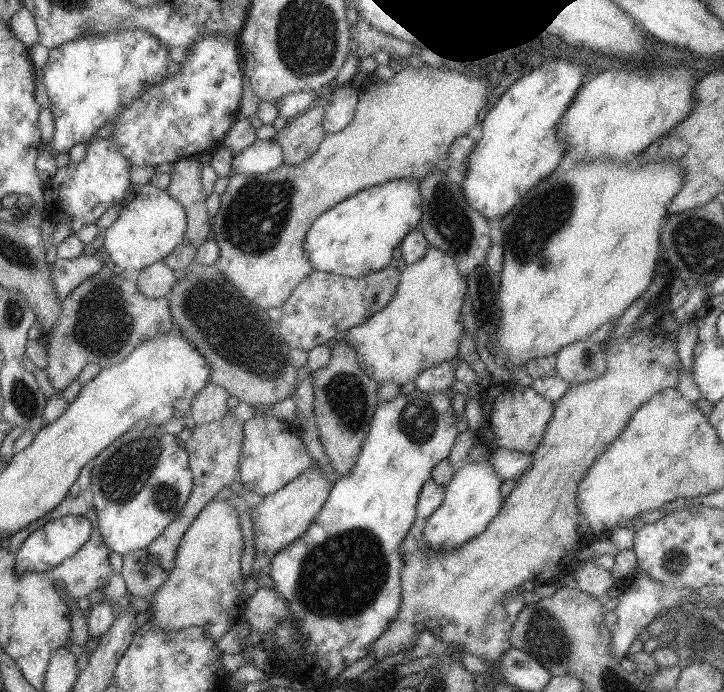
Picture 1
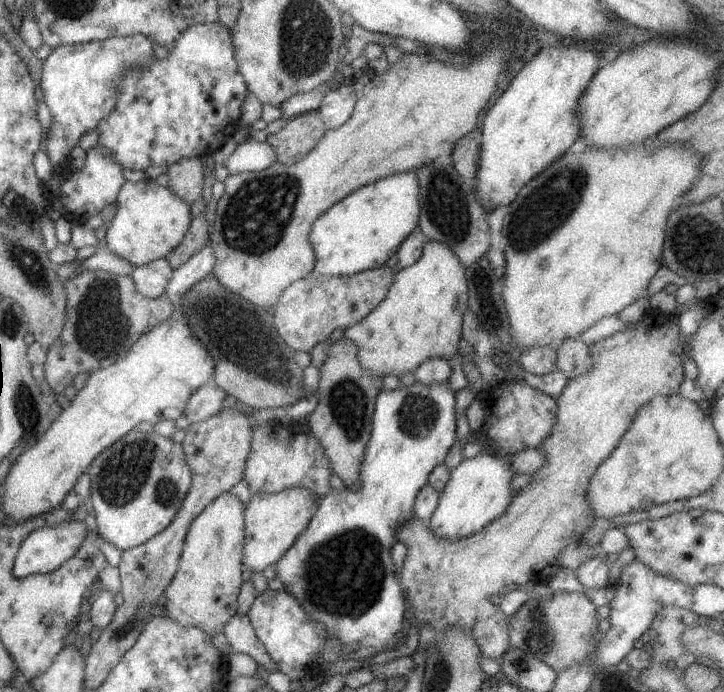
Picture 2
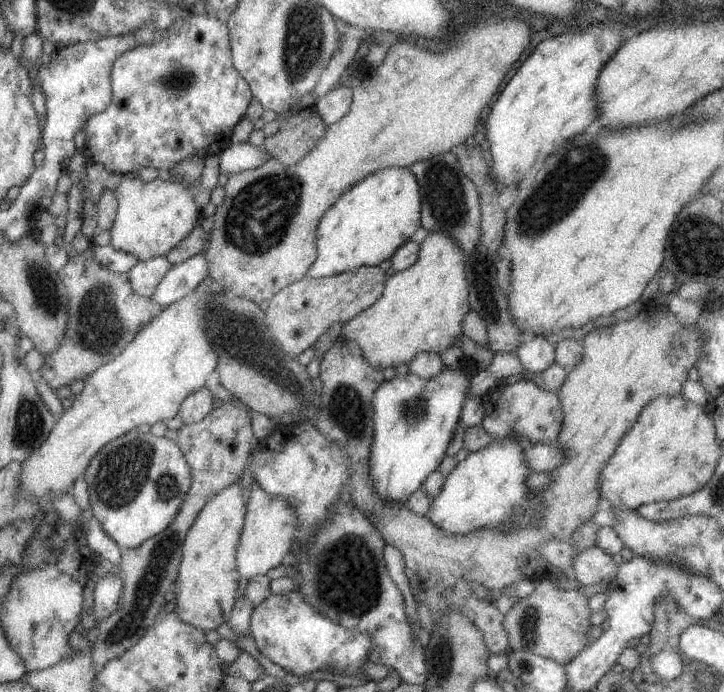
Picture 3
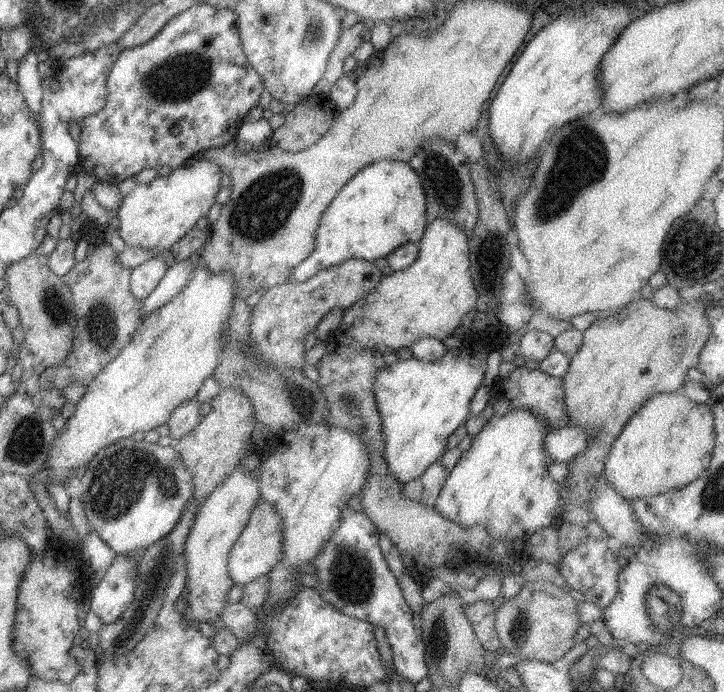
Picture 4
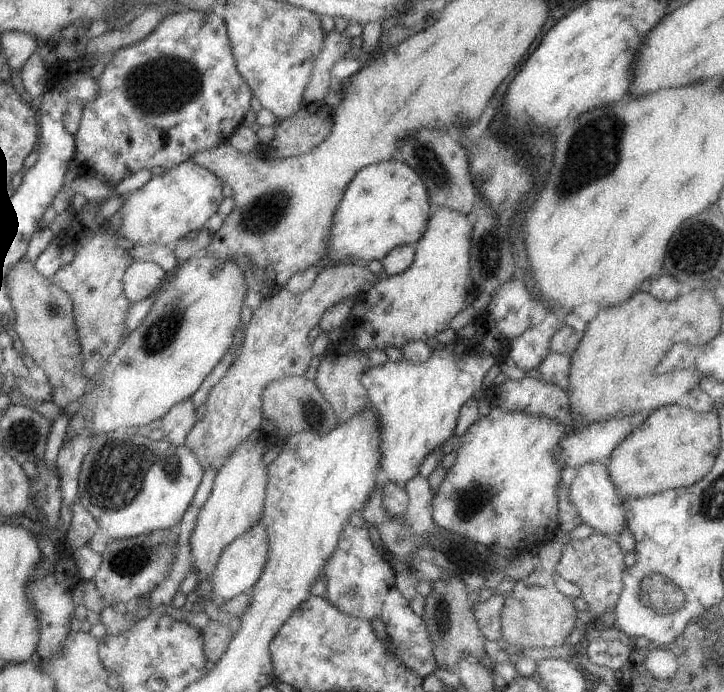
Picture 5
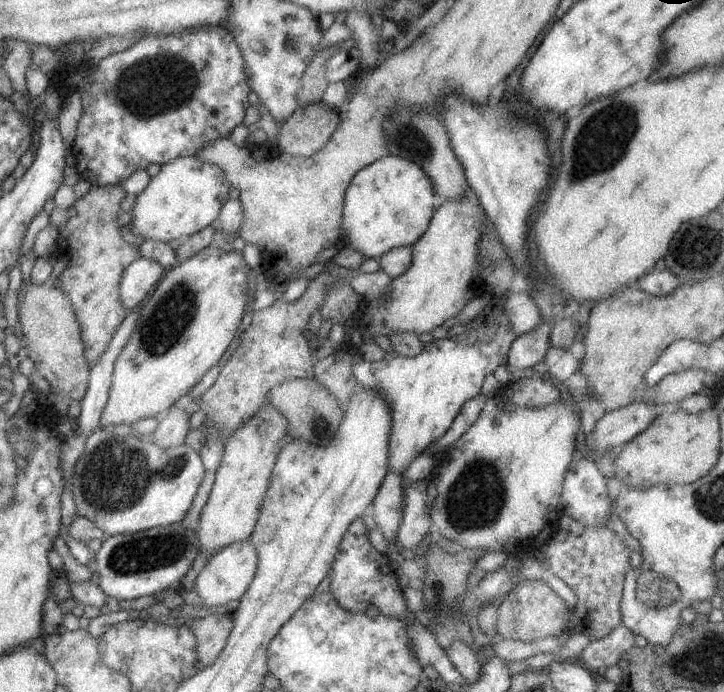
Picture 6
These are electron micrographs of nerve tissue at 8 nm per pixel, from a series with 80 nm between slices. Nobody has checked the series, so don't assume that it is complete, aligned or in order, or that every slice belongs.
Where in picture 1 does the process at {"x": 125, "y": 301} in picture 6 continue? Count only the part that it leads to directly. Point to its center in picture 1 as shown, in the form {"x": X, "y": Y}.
{"x": 154, "y": 281}

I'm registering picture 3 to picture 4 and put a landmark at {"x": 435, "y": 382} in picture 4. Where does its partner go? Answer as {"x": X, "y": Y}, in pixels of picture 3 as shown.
{"x": 425, "y": 394}

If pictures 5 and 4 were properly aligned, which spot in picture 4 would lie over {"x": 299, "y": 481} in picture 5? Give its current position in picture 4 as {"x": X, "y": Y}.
{"x": 299, "y": 480}

